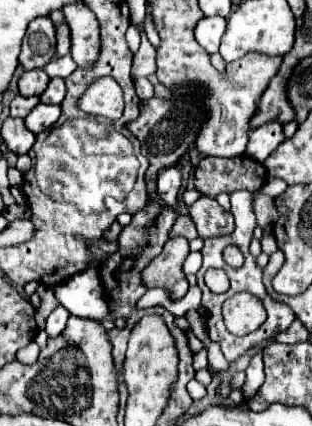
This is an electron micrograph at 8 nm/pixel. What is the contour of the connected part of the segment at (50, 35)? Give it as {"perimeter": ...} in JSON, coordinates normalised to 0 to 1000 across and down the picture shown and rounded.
{"perimeter":[[[115,42],[96,52],[64,117],[64,150],[77,164],[141,160],[179,127],[173,56],[160,42]]]}

